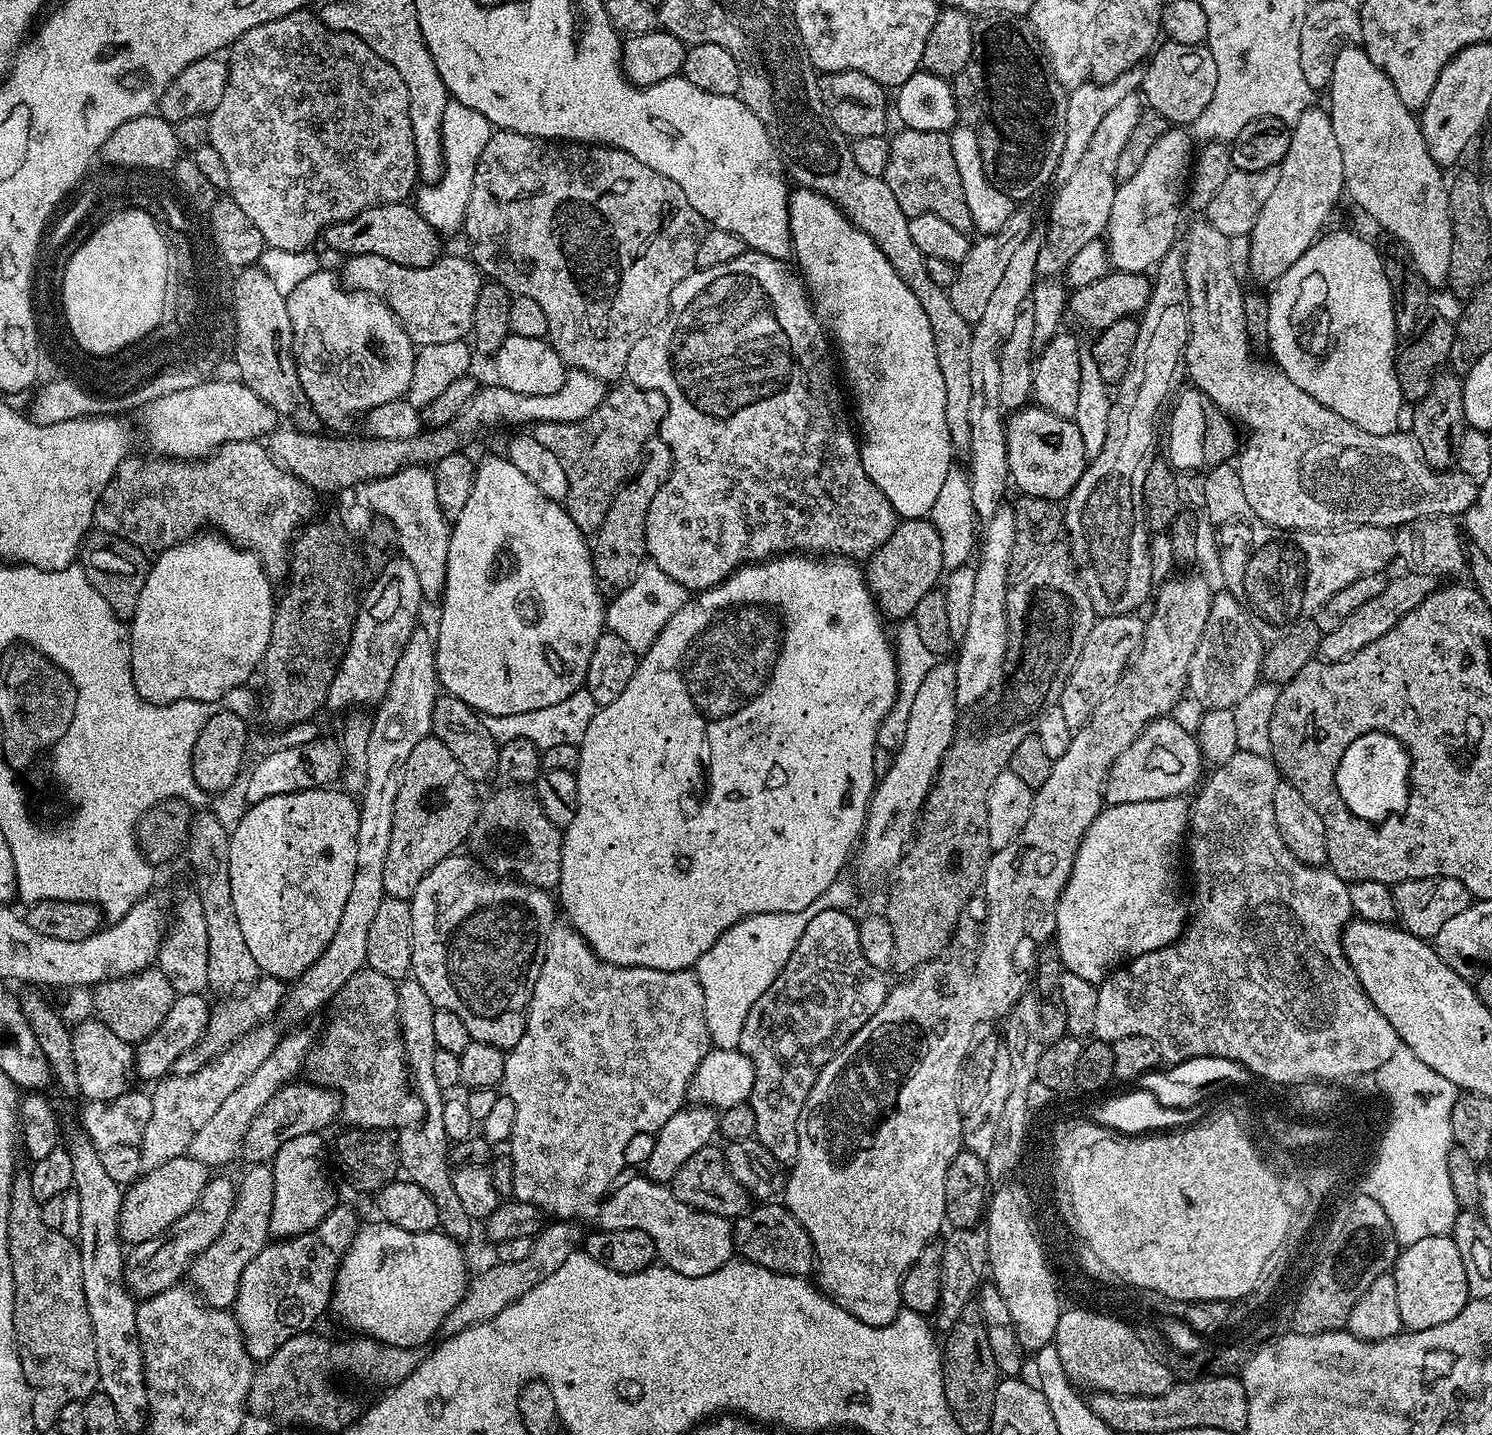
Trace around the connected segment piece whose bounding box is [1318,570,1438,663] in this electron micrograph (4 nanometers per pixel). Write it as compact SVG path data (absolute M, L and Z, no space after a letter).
M1405 571L1405 576L1392 576L1388 581L1386 590L1378 594L1375 598L1370 598L1370 602L1364 602L1354 610L1343 622L1338 625L1338 630L1325 632L1321 635L1318 654L1325 663L1332 663L1338 660L1344 660L1347 656L1352 656L1358 650L1362 650L1370 642L1378 642L1386 630L1394 630L1398 622L1414 606L1418 606L1429 596L1431 592L1436 591L1438 580L1435 575L1428 576L1424 572Z

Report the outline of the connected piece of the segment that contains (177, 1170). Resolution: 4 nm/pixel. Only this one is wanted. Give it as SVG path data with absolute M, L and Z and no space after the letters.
M187 1154L178 1158L170 1158L170 1162L162 1162L162 1166L147 1169L139 1180L127 1185L124 1201L120 1207L120 1239L125 1245L135 1246L148 1244L164 1235L198 1198L202 1198L202 1190L210 1179L207 1164L198 1162L198 1158Z

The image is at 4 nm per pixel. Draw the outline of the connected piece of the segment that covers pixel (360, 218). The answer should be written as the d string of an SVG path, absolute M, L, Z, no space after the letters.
M411 203L375 204L373 208L362 210L352 220L335 224L325 230L322 237L324 248L340 253L341 257L378 254L378 258L390 258L398 266L425 268L440 259L442 249L438 234L422 217Z

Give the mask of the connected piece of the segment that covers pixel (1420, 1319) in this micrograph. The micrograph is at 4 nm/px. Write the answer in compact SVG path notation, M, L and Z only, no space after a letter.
M1451 1235L1422 1238L1422 1242L1401 1247L1390 1274L1398 1286L1398 1314L1402 1314L1404 1328L1410 1332L1430 1330L1430 1326L1450 1322L1470 1299L1466 1266L1462 1266L1462 1254L1458 1254Z

